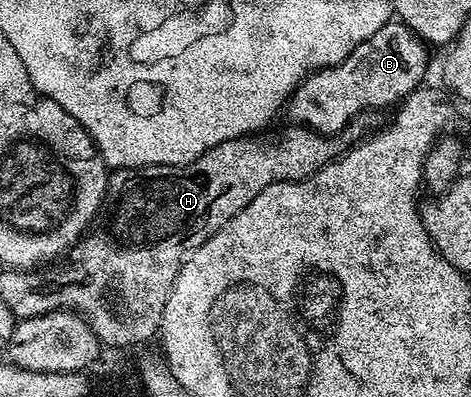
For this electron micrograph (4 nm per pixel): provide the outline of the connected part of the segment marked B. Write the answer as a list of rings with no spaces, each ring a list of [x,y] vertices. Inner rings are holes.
[[[399,19],[388,21],[382,30],[370,34],[366,42],[362,42],[333,68],[319,68],[317,72],[308,73],[308,77],[292,91],[288,97],[286,113],[293,125],[311,128],[321,134],[336,134],[345,129],[349,122],[357,119],[367,108],[388,108],[399,105],[405,96],[409,96],[413,90],[425,83],[424,75],[428,72],[428,52],[423,40],[415,36]]]

